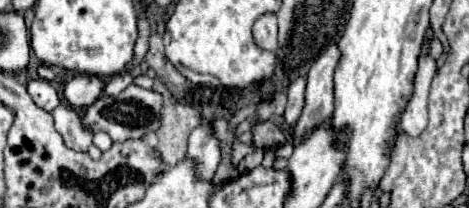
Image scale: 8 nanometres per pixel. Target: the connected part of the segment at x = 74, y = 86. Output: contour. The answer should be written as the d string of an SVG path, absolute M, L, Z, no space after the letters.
M77 74L65 84L63 98L71 108L79 110L91 106L91 102L95 102L101 96L101 92L103 92L103 82L97 76Z

